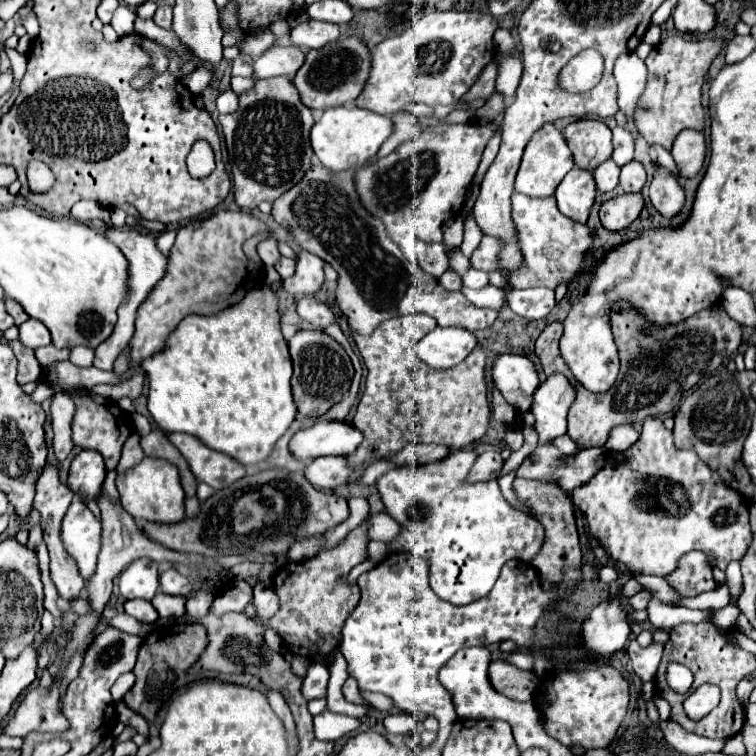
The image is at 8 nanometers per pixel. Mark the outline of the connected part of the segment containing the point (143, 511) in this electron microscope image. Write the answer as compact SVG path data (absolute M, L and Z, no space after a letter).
M144 457L132 469L118 473L116 487L120 493L122 507L138 521L146 519L146 521L156 521L156 523L176 523L184 519L184 497L186 495L180 485L180 473L176 465L172 465L170 461Z

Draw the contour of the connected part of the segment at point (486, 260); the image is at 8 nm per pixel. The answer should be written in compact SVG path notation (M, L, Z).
M484 235L480 245L472 254L472 265L482 269L482 271L500 271L498 251L500 251L500 241L494 239L494 237Z

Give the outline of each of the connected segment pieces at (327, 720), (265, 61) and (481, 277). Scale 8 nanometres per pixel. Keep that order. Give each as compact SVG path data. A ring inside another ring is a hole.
M328 709L314 717L314 733L318 739L324 741L336 741L358 727L360 727L360 719L344 713L332 713Z
M274 45L272 49L254 59L254 77L256 79L270 79L280 75L294 77L296 71L302 67L304 57L306 57L304 51L298 47Z
M468 267L468 269L464 271L464 275L462 275L462 283L464 283L466 287L484 287L484 285L488 283L488 275L486 275L486 273L480 273L478 269Z

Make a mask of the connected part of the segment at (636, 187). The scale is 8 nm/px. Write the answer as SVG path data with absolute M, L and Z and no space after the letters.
M630 161L628 165L622 167L622 173L620 173L620 185L626 193L636 193L644 187L646 183L646 169L642 163L638 161Z

